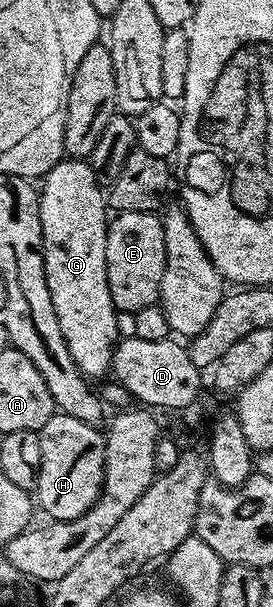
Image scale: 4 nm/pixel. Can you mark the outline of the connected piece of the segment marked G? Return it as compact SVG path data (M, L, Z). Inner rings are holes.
M63 159L51 171L46 173L39 185L39 196L41 198L41 226L43 235L41 236L41 247L45 250L45 278L47 287L51 291L51 303L55 303L55 315L59 319L59 331L63 331L63 339L67 343L67 351L71 351L71 359L79 367L79 371L87 379L101 377L104 373L110 372L113 363L113 352L117 349L119 336L117 334L116 317L118 309L113 306L111 290L108 287L107 267L105 266L105 252L107 251L107 197L103 192L102 186L98 185L97 177L93 173L93 167L85 159Z

